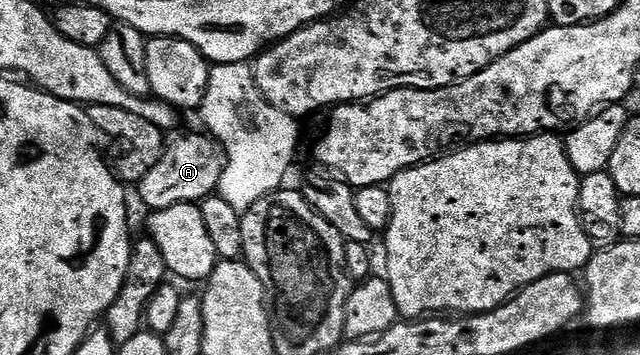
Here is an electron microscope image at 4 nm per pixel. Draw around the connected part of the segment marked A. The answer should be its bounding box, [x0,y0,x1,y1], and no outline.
[135,134,222,212]

